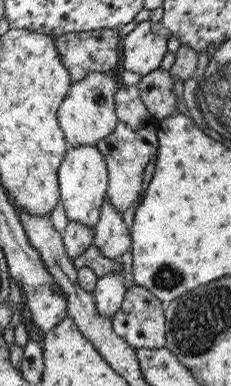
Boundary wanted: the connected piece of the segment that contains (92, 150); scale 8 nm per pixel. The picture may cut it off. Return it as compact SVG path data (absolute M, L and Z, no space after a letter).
M68 146L56 174L60 204L67 220L93 228L98 222L99 210L104 202L107 187L106 162L100 150L96 146L76 146L76 148Z

